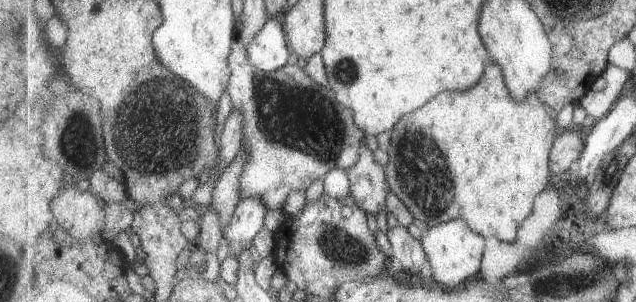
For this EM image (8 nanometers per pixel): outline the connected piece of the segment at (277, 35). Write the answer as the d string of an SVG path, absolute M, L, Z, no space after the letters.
M282 17L270 18L248 47L250 62L269 73L287 65L291 52Z

